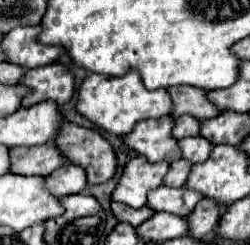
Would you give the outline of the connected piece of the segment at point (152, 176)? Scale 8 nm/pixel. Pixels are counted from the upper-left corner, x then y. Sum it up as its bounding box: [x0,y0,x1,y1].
[112,157,168,209]

